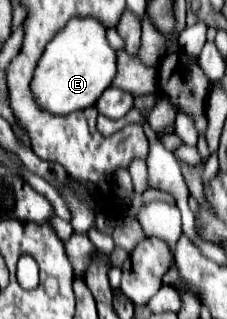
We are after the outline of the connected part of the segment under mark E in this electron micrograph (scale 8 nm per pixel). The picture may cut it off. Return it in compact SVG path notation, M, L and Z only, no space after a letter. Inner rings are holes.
M72 18L66 28L48 42L40 56L30 80L30 92L40 110L64 116L94 106L110 86L112 76L116 76L116 52L108 46L106 26L92 18Z

